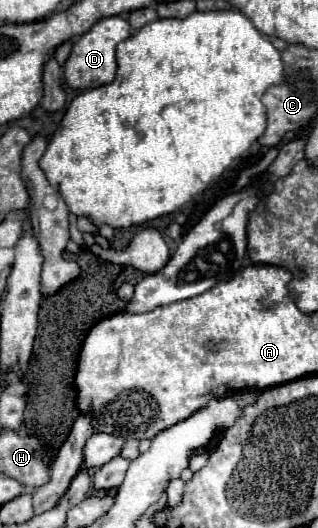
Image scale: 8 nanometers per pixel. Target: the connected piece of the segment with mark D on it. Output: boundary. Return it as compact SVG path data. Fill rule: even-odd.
M111 16L101 18L89 32L79 36L79 40L73 44L71 56L65 64L65 82L75 90L87 90L93 86L103 86L113 82L117 64L115 64L115 46L131 36L131 26L125 16Z

